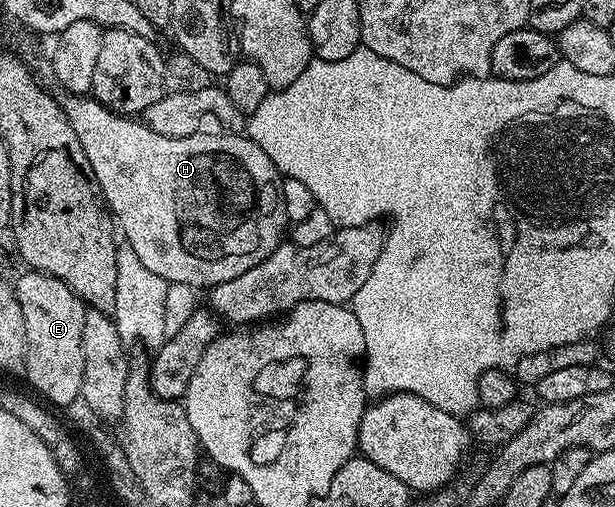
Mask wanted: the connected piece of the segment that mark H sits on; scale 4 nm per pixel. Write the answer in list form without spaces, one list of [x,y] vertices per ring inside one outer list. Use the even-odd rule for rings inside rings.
[[[66,94],[60,100],[61,108],[67,113],[67,121],[75,129],[75,137],[79,137],[79,145],[83,145],[83,153],[87,153],[87,161],[91,161],[93,176],[97,178],[97,184],[101,190],[102,196],[115,220],[116,226],[125,236],[124,242],[135,249],[135,254],[151,273],[159,273],[169,283],[182,283],[189,285],[194,289],[212,289],[218,287],[223,281],[231,281],[247,269],[259,265],[276,247],[281,246],[287,235],[287,220],[285,210],[283,209],[283,197],[281,196],[282,174],[278,171],[276,165],[272,163],[271,157],[267,155],[250,137],[238,133],[235,135],[192,135],[191,137],[163,137],[163,133],[155,133],[140,118],[130,117],[120,114],[116,111],[110,111],[104,107],[97,99],[92,97],[82,97],[80,95]]]

